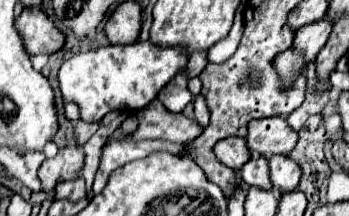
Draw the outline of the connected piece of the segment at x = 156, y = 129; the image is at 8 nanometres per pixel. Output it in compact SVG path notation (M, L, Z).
M159 99L151 101L145 109L137 111L139 129L133 139L165 139L173 143L191 143L203 131L195 119L187 119L183 113L169 113Z

